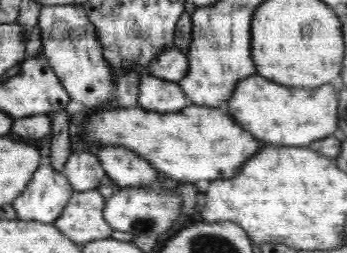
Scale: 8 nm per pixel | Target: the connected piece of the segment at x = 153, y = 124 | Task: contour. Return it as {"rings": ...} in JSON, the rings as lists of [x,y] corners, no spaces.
{"rings":[[[193,103],[178,112],[160,113],[138,108],[104,109],[102,112],[87,114],[83,122],[84,139],[102,145],[120,145],[128,147],[145,158],[161,176],[170,176],[180,182],[196,182],[196,180],[222,180],[234,178],[240,168],[264,148],[260,140],[256,140],[250,132],[246,132],[240,123],[222,108],[198,106]]]}

